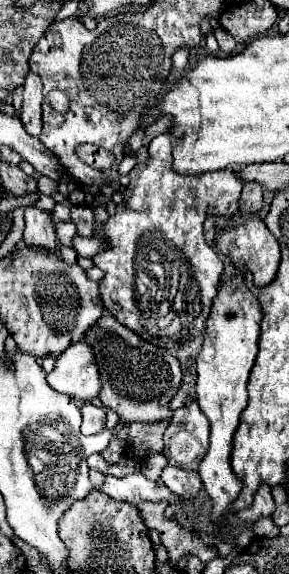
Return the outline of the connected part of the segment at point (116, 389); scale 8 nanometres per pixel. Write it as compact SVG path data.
M105 310L97 324L85 334L85 342L93 346L97 358L103 382L99 400L103 406L113 408L125 422L161 422L171 418L169 402L179 390L183 372L179 360L169 350L141 340L133 330L121 326L109 310Z

